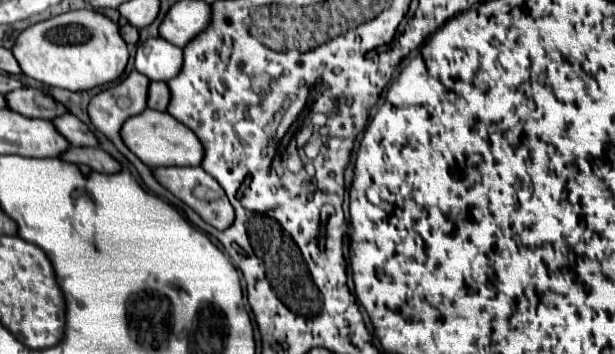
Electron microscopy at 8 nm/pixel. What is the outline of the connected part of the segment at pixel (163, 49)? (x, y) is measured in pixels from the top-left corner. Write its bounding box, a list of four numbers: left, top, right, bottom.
[134,38,182,80]

